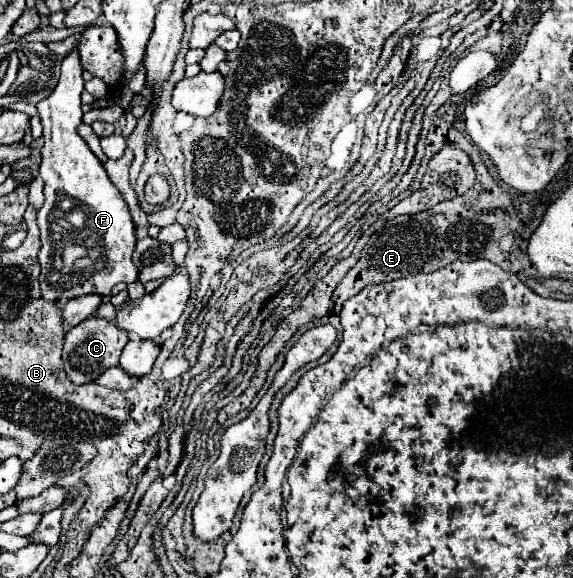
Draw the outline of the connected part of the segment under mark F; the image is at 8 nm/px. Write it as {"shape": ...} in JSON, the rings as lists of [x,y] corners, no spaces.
{"shape":[[[75,49],[61,63],[61,79],[55,91],[37,103],[45,139],[39,167],[39,175],[45,181],[45,203],[37,213],[43,243],[39,251],[39,281],[47,301],[73,299],[87,293],[109,295],[113,285],[139,279],[139,269],[131,259],[137,237],[129,207],[109,181],[101,161],[77,133],[77,127],[83,123],[81,73],[83,67]]]}

